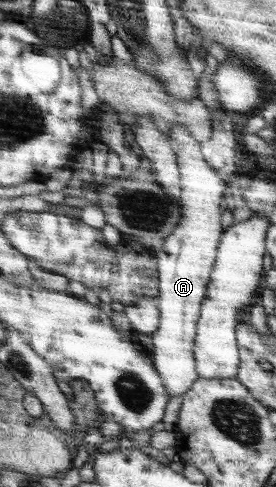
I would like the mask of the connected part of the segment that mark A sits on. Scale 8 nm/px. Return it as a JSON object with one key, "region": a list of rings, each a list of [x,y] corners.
{"region":[[[174,124],[169,129],[169,135],[178,144],[176,154],[181,177],[181,221],[156,255],[160,281],[157,295],[160,324],[150,336],[154,344],[151,355],[154,369],[160,375],[162,387],[170,400],[183,396],[199,379],[194,361],[194,338],[197,337],[202,304],[208,296],[214,264],[217,263],[218,248],[226,231],[226,225],[222,225],[222,217],[226,217],[222,201],[226,201],[226,189],[231,190],[231,187],[228,187],[227,179],[220,179],[216,169],[205,162],[200,142],[186,126]]]}

